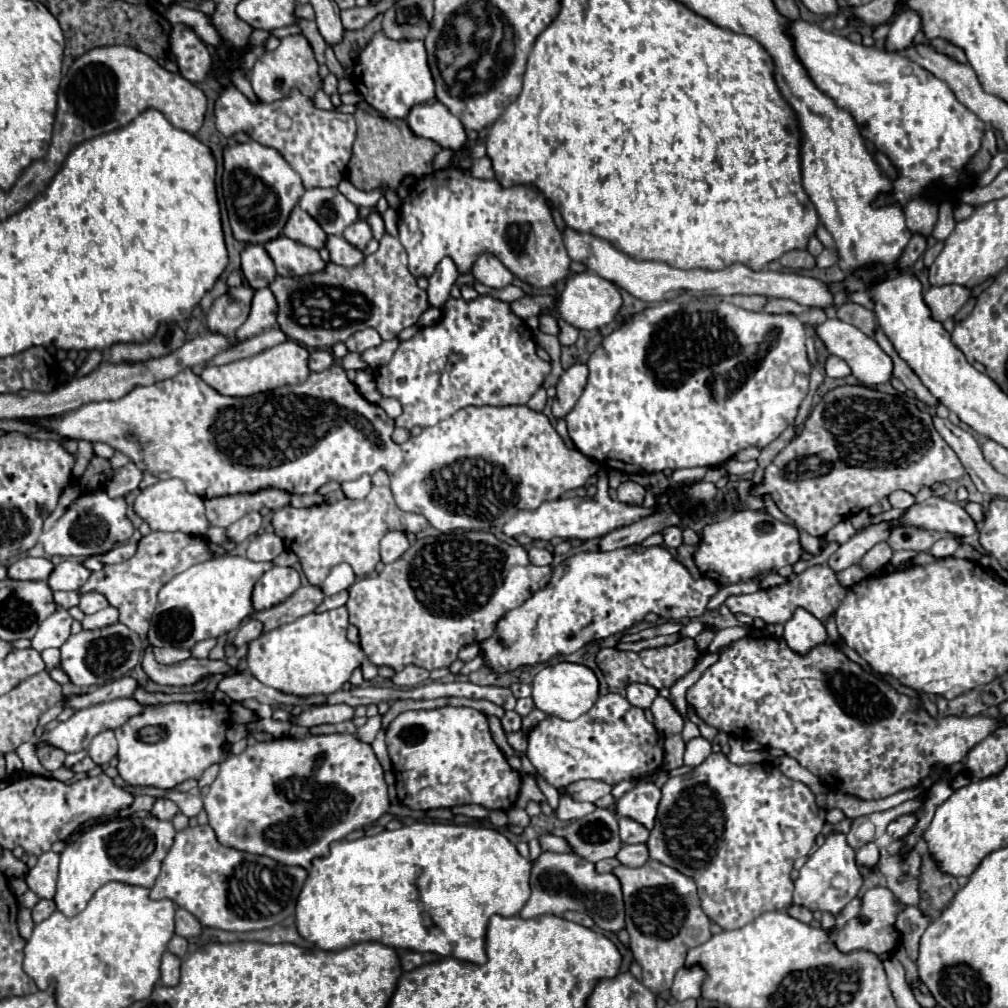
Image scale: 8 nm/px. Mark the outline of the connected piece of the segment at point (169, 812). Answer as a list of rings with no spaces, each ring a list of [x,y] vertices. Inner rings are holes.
[[[159,798],[159,800],[153,804],[151,814],[153,814],[155,818],[159,818],[159,820],[173,820],[173,816],[179,814],[179,806],[177,806],[175,802],[171,802],[171,800]]]

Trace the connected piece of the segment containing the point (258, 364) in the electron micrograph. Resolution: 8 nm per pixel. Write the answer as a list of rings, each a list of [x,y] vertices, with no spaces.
[[[283,342],[277,344],[261,354],[255,354],[251,358],[243,358],[225,366],[207,366],[201,374],[201,378],[215,388],[217,392],[225,394],[225,396],[237,396],[237,398],[245,398],[245,396],[253,396],[259,392],[271,392],[275,388],[281,386],[289,386],[289,384],[299,384],[305,382],[309,376],[309,368],[307,368],[307,350],[297,344],[297,342]]]

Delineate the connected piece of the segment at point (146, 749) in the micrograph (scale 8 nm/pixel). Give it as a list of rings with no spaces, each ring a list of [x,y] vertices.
[[[191,702],[191,704],[167,704],[167,706],[145,706],[141,716],[129,718],[123,726],[115,728],[119,740],[119,776],[131,786],[155,786],[155,788],[173,788],[175,784],[199,776],[215,762],[223,760],[225,732],[229,726],[229,712],[219,710],[215,702]]]

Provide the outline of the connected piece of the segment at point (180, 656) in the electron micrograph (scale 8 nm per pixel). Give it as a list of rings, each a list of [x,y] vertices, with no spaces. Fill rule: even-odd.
[[[169,646],[169,648],[155,648],[153,652],[155,652],[155,658],[157,658],[159,664],[177,664],[177,662],[187,660],[191,656],[191,650],[187,650],[187,648],[173,648],[173,646]]]

